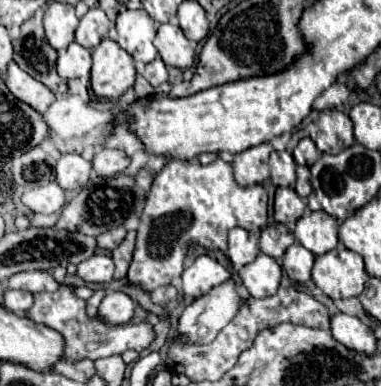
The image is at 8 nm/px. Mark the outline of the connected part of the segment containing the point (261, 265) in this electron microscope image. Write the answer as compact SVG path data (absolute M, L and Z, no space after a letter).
M259 253L253 263L245 265L239 271L239 277L251 297L255 299L271 297L277 293L281 281L281 267L273 257Z

